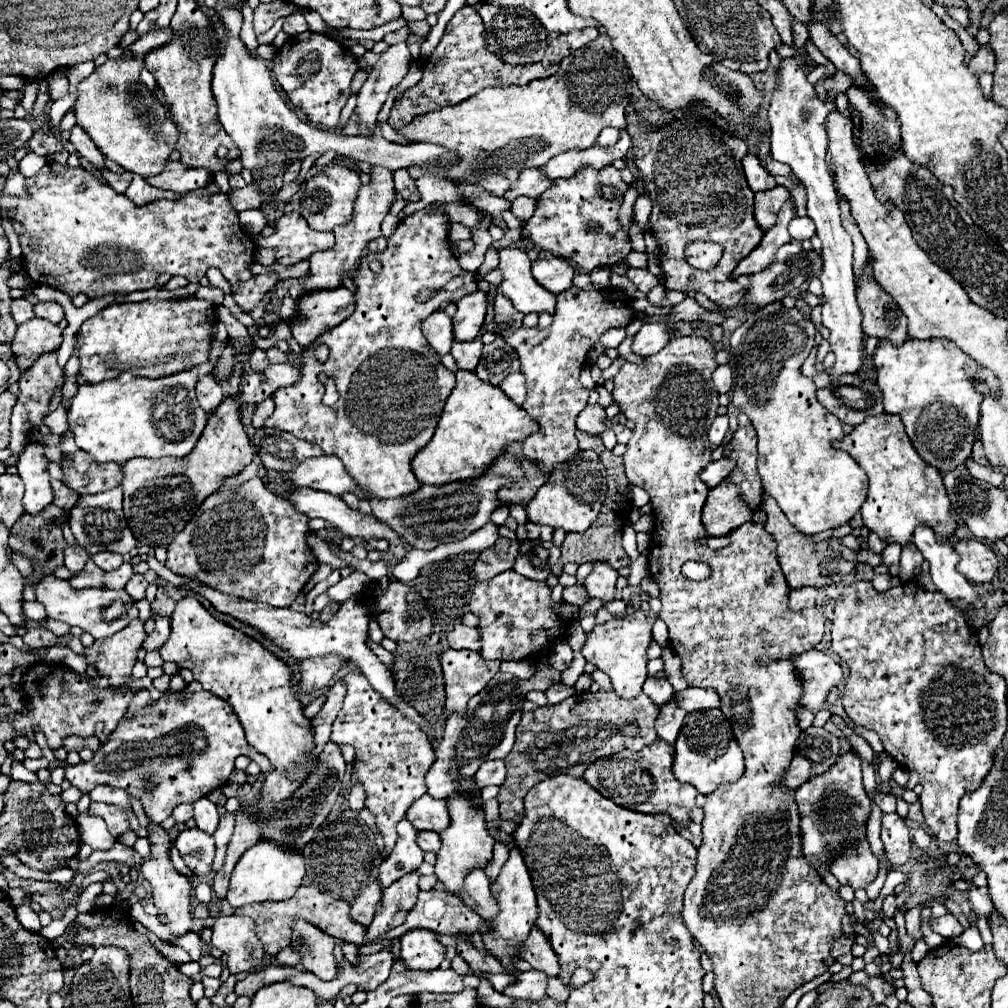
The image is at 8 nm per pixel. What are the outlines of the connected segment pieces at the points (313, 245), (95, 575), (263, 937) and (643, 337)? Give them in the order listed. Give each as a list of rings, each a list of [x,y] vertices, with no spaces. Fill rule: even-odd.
[[[289,212],[277,220],[275,232],[269,238],[261,238],[259,244],[263,248],[275,248],[277,264],[289,266],[311,258],[311,254],[317,250],[333,248],[335,236],[331,232],[311,230],[299,212]]]
[[[89,558],[87,564],[85,564],[85,568],[79,570],[77,574],[73,574],[73,578],[69,578],[69,584],[71,584],[73,588],[77,588],[77,590],[79,590],[79,588],[89,588],[89,586],[99,588],[103,574],[105,574],[105,572],[103,572],[101,568],[97,568],[97,566],[93,564],[93,560]]]
[[[299,886],[295,896],[289,898],[289,900],[245,904],[243,908],[235,910],[235,914],[243,914],[243,916],[253,918],[257,938],[261,940],[265,952],[273,954],[273,956],[277,952],[281,952],[285,946],[289,946],[291,924],[295,920],[307,920],[307,922],[315,924],[317,928],[321,928],[325,934],[329,934],[333,938],[339,938],[339,940],[345,940],[345,942],[355,942],[355,944],[365,942],[365,930],[367,928],[349,918],[349,904],[343,902],[343,900],[335,900],[329,894],[323,894],[323,892],[311,892],[309,886]]]
[[[657,322],[657,324],[643,324],[643,328],[635,334],[635,342],[631,346],[633,354],[639,356],[651,356],[657,354],[661,348],[665,348],[665,344],[669,344],[669,340],[675,338],[675,328],[671,324],[665,322]]]

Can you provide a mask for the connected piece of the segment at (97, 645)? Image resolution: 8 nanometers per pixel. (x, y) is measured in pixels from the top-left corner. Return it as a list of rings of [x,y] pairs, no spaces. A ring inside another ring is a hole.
[[[135,618],[127,628],[121,632],[105,638],[95,640],[93,646],[83,650],[89,666],[95,666],[99,676],[109,678],[109,686],[113,690],[127,690],[127,678],[131,678],[131,670],[137,662],[137,652],[145,640],[147,632],[143,622]]]

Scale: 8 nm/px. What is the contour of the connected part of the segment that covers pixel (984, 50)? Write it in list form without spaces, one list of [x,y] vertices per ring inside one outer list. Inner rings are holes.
[[[989,44],[981,46],[977,56],[969,62],[969,72],[973,74],[981,74],[983,70],[993,70],[995,68],[995,56],[993,56],[993,48],[989,48]]]

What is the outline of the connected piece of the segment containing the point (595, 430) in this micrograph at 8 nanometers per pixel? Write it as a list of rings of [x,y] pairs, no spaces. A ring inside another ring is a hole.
[[[595,404],[595,406],[587,406],[579,416],[577,416],[577,428],[591,434],[591,436],[601,436],[607,428],[607,416],[605,410]]]

